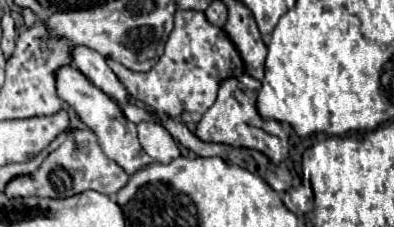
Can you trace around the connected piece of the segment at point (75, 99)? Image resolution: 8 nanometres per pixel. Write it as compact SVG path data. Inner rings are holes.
M65 65L57 71L57 93L59 97L75 109L75 115L89 127L95 131L97 135L97 141L101 145L101 149L105 151L105 155L115 161L117 165L121 165L127 175L133 175L137 169L153 163L153 159L143 151L143 147L139 145L137 141L137 131L135 131L135 123L131 123L121 107L109 97L105 95L101 89L97 89L79 69L71 67L71 65Z

